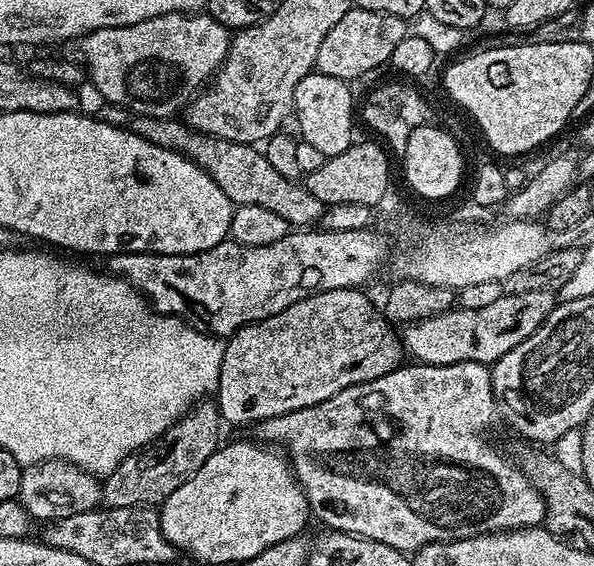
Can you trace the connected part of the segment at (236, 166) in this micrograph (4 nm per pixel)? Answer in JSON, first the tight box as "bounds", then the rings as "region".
{"bounds":[101,104,324,227],"region":[[[103,104],[101,108],[101,120],[112,127],[130,129],[136,135],[156,143],[158,147],[182,153],[189,161],[196,163],[208,175],[212,175],[216,187],[220,187],[220,191],[228,195],[228,199],[234,206],[268,207],[268,211],[276,211],[276,215],[280,215],[292,227],[310,227],[321,222],[324,212],[322,201],[316,199],[316,195],[309,193],[305,184],[284,179],[284,175],[280,175],[280,171],[276,171],[276,167],[268,163],[265,152],[261,148],[219,137],[210,137],[207,133],[191,129],[182,119],[129,113],[126,109],[121,109],[119,105]]]}

